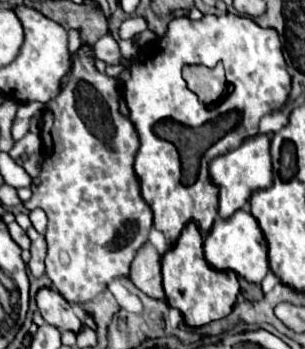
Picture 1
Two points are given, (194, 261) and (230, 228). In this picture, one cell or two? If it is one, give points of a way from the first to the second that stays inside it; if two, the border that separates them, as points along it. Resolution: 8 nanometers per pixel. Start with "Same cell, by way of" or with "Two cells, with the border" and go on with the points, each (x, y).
Two cells, with the border (205, 235), (203, 247), (207, 263), (217, 271), (234, 271), (238, 277)

